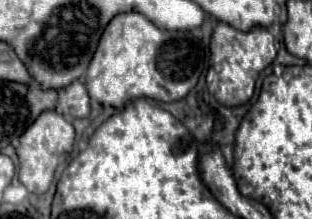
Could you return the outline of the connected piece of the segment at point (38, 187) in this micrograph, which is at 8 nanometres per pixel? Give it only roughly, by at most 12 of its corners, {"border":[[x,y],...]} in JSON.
{"border":[[43,112],[21,136],[19,180],[45,194],[75,130]]}

